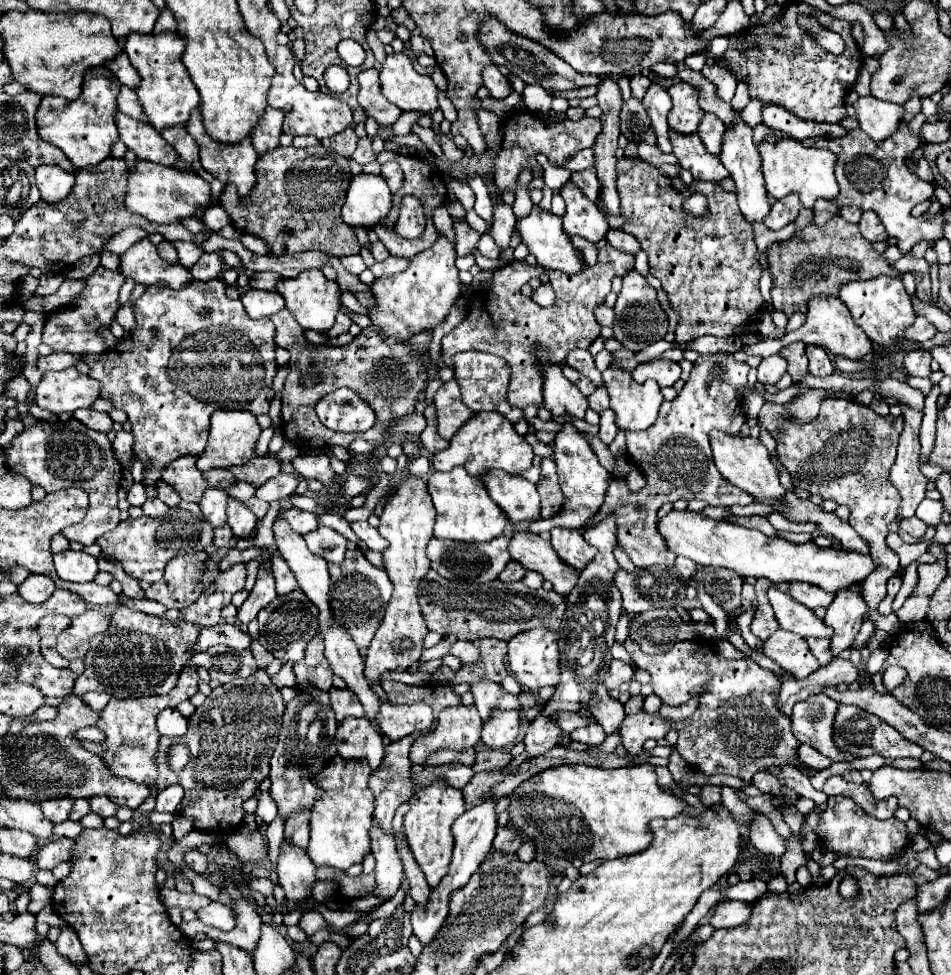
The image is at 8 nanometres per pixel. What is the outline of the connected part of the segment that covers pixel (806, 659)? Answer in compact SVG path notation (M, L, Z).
M784 630L774 632L762 644L760 652L764 652L768 658L772 658L776 664L780 664L794 678L806 678L820 668L818 660L810 652L806 640L792 632L784 632Z

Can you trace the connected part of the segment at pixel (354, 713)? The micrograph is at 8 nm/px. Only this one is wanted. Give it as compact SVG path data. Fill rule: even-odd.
M330 690L330 706L336 714L336 722L340 724L346 718L362 718L364 710L360 706L360 702L356 700L356 696L350 690Z

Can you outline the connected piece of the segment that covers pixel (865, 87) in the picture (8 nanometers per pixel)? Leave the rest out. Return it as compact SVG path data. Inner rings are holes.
M862 68L862 72L858 74L858 80L854 84L854 92L858 92L858 96L870 94L870 72L866 68Z

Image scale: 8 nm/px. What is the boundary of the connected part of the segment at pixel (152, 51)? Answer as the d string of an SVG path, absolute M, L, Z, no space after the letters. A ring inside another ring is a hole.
M130 32L124 40L124 52L128 54L132 66L142 76L140 88L136 90L144 112L150 124L160 132L168 126L186 124L192 110L200 106L200 94L182 64L182 54L186 50L184 38L178 32L160 32L160 34L140 34Z

